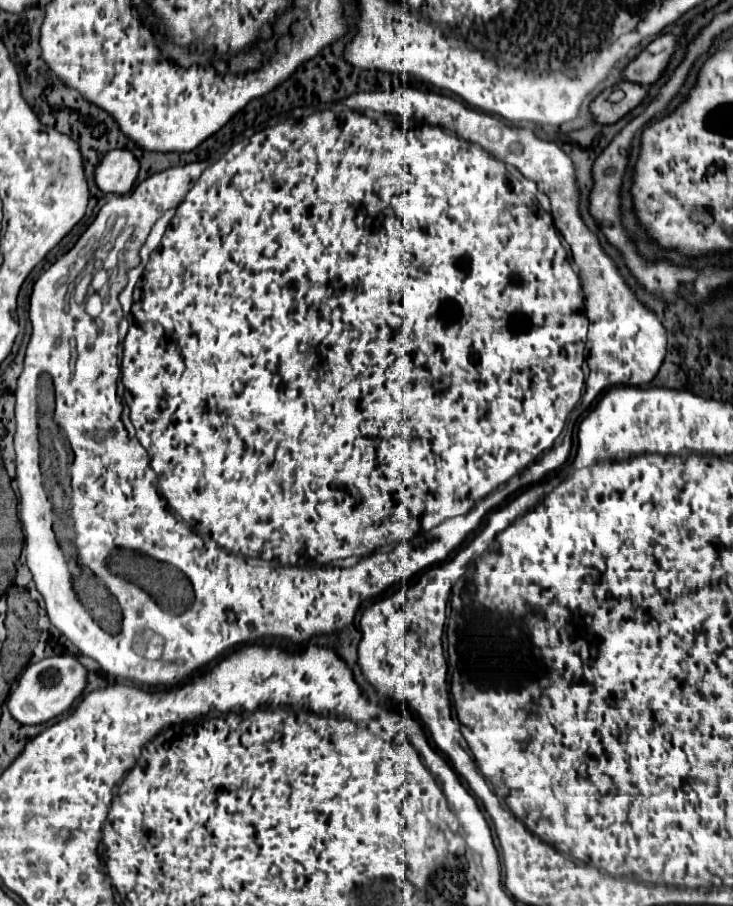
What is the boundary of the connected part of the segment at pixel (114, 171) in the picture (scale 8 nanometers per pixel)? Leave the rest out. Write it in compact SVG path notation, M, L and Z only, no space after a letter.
M112 150L96 166L96 184L106 194L128 194L140 172L140 162L130 150Z

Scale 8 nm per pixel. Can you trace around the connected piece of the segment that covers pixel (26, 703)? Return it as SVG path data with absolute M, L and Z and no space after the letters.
M54 656L44 658L36 664L30 664L18 678L18 686L8 698L8 710L20 724L44 724L72 708L76 698L88 686L88 670L72 656Z

